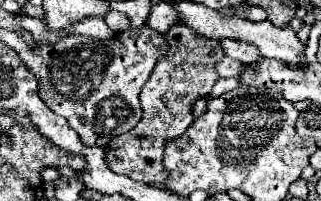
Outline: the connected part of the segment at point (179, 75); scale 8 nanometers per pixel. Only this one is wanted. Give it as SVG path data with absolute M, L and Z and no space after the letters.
M175 23L167 33L167 53L157 61L151 71L151 77L141 89L141 107L143 119L127 133L115 137L107 145L107 163L119 175L127 175L135 181L147 185L163 185L167 179L167 171L163 165L163 149L167 143L175 141L187 127L193 123L191 105L205 97L219 79L215 65L223 59L225 51L215 39L199 39L195 31L183 27L183 23Z

